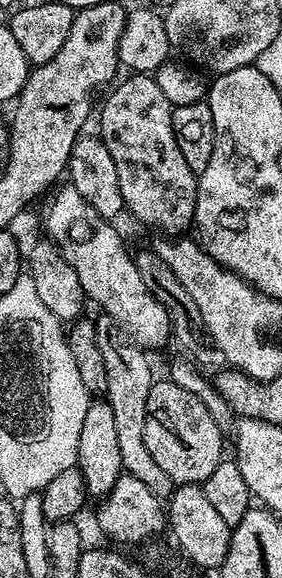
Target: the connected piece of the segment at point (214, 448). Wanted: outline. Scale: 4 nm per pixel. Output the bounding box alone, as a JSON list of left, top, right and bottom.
[143,379,226,486]

